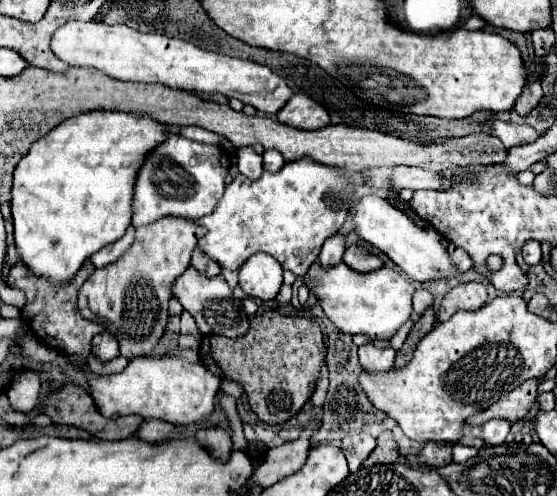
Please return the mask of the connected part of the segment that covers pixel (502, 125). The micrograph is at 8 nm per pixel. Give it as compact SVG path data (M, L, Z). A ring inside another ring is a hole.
M492 120L488 124L490 128L490 134L496 136L506 148L512 148L512 146L522 146L526 142L534 142L540 132L536 132L532 126L528 124L512 124L512 122L498 122L498 120Z

